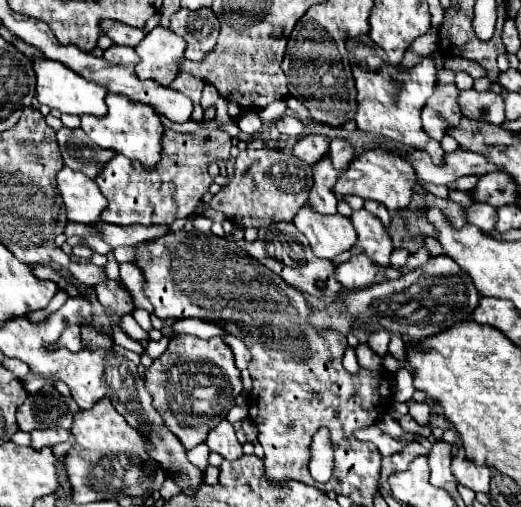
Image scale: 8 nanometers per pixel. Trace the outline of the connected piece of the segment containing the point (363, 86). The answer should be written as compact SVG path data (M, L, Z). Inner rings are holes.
M353 38L347 40L347 50L351 50L351 68L353 68L353 78L357 86L357 114L355 122L357 128L361 130L371 130L379 132L391 140L397 140L401 144L407 144L417 150L429 152L435 164L443 162L443 148L439 146L437 140L429 138L427 132L421 126L421 108L425 106L427 98L433 94L435 86L435 74L437 68L429 56L423 56L419 64L413 68L399 68L399 66L389 66L383 62L379 56L377 46L367 46L363 42L353 42ZM403 82L403 88L397 96L395 88Z

